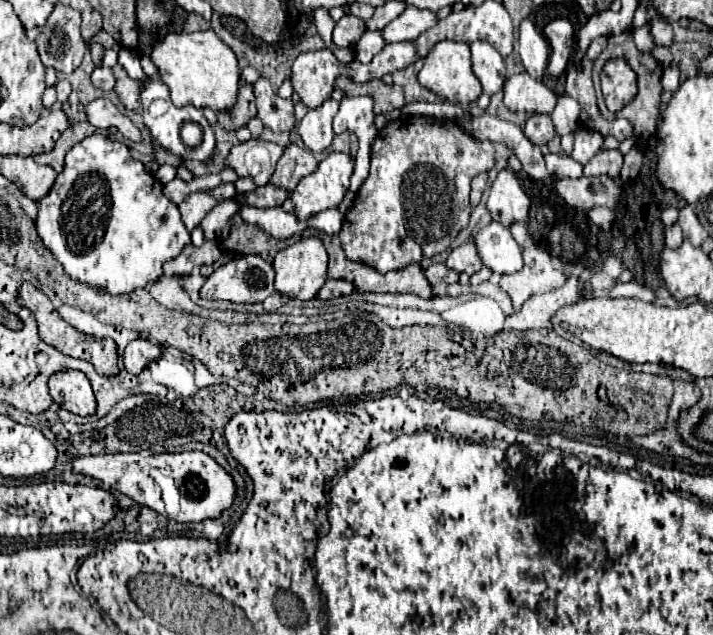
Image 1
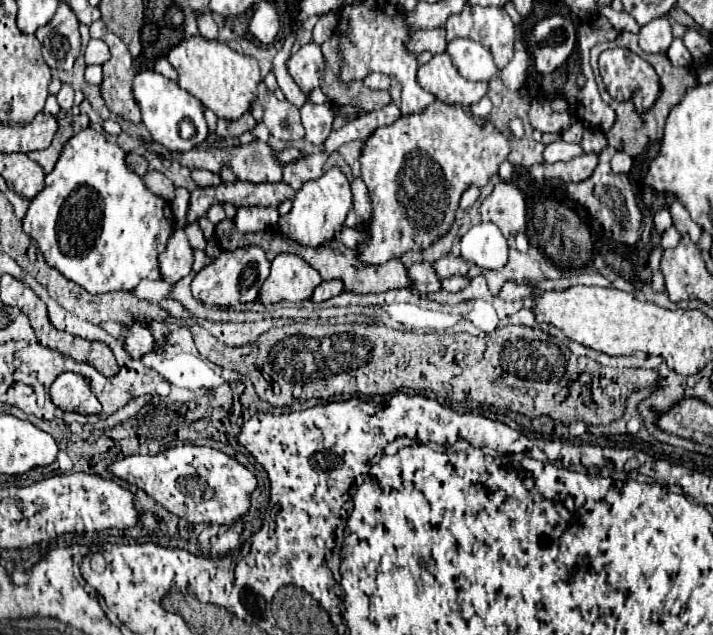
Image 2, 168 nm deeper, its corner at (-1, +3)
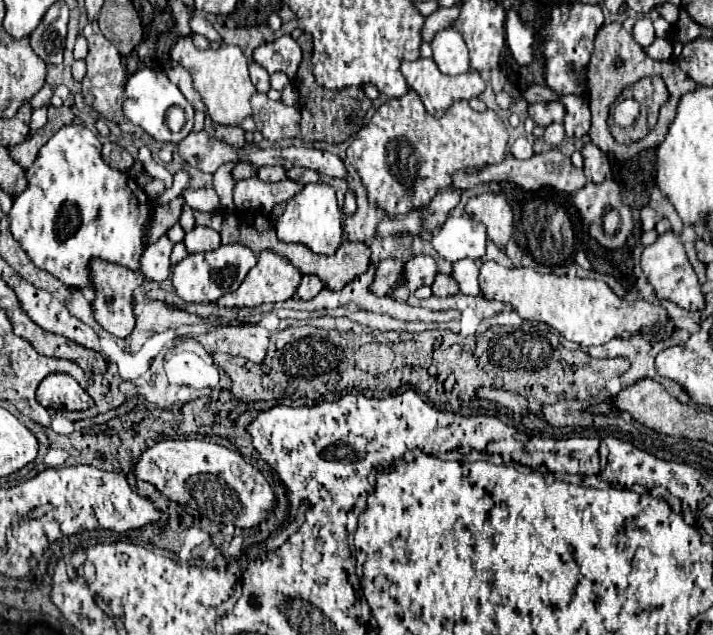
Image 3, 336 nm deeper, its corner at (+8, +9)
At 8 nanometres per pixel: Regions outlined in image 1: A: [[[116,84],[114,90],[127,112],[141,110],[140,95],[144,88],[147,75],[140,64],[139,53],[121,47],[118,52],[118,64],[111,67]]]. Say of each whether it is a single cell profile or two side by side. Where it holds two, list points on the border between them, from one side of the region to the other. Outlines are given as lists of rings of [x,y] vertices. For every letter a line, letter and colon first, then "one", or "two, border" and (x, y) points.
A: two, border (118, 64), (130, 76), (143, 81)

